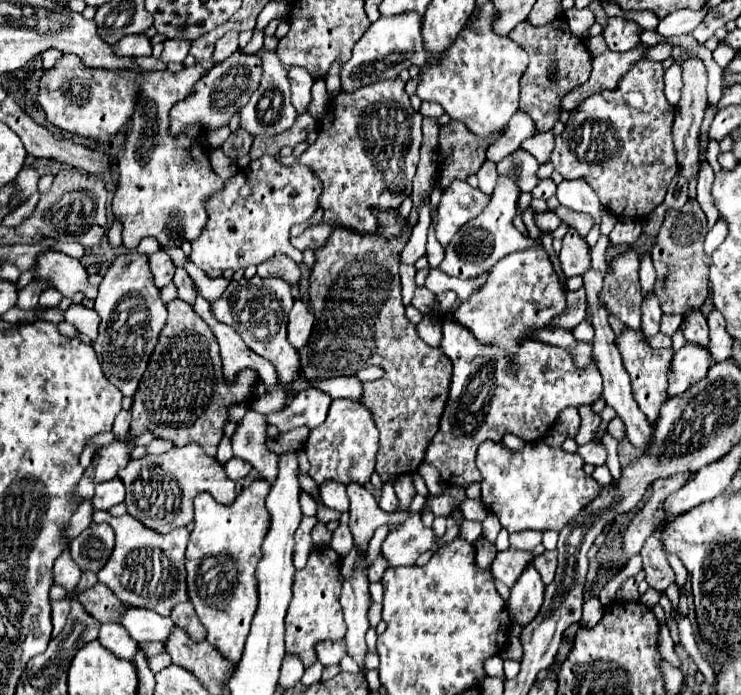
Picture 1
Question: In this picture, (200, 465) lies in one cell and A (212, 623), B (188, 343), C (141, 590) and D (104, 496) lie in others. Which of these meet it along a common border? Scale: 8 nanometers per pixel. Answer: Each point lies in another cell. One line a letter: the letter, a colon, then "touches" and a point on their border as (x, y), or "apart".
A: touches (214, 500)
B: touches (199, 445)
C: touches (151, 528)
D: touches (123, 487)

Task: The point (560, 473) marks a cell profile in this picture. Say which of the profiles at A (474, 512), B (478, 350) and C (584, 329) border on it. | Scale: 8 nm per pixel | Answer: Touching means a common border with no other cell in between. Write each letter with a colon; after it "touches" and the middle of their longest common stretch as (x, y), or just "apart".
A: touches (484, 505)
B: touches (475, 456)
C: apart

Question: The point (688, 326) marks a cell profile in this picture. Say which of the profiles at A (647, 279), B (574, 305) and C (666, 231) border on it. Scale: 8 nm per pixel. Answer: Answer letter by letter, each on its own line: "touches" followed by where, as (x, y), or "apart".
A: apart
B: apart
C: touches (691, 308)

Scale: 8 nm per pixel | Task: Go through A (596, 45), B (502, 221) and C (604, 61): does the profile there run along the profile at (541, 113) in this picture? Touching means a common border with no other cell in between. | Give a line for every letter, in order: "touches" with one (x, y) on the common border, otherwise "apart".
A: touches (588, 50)
B: apart
C: touches (575, 86)

